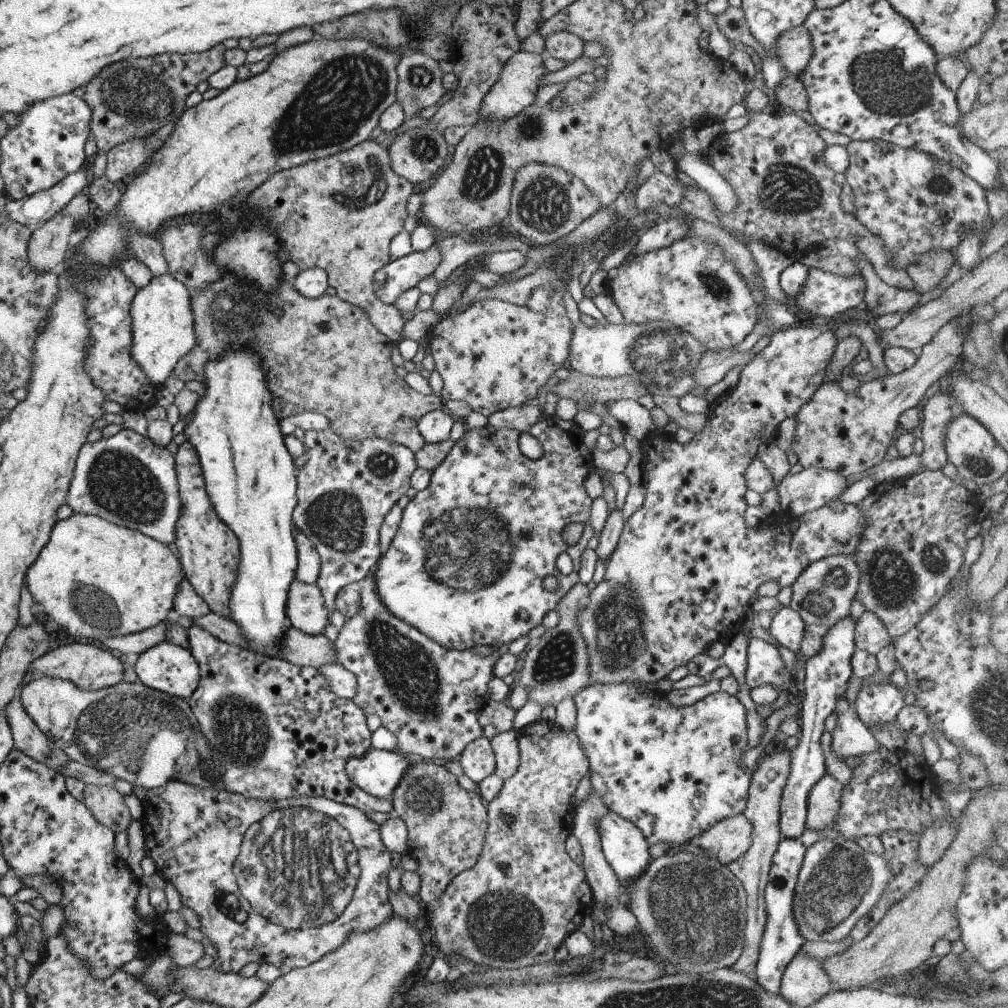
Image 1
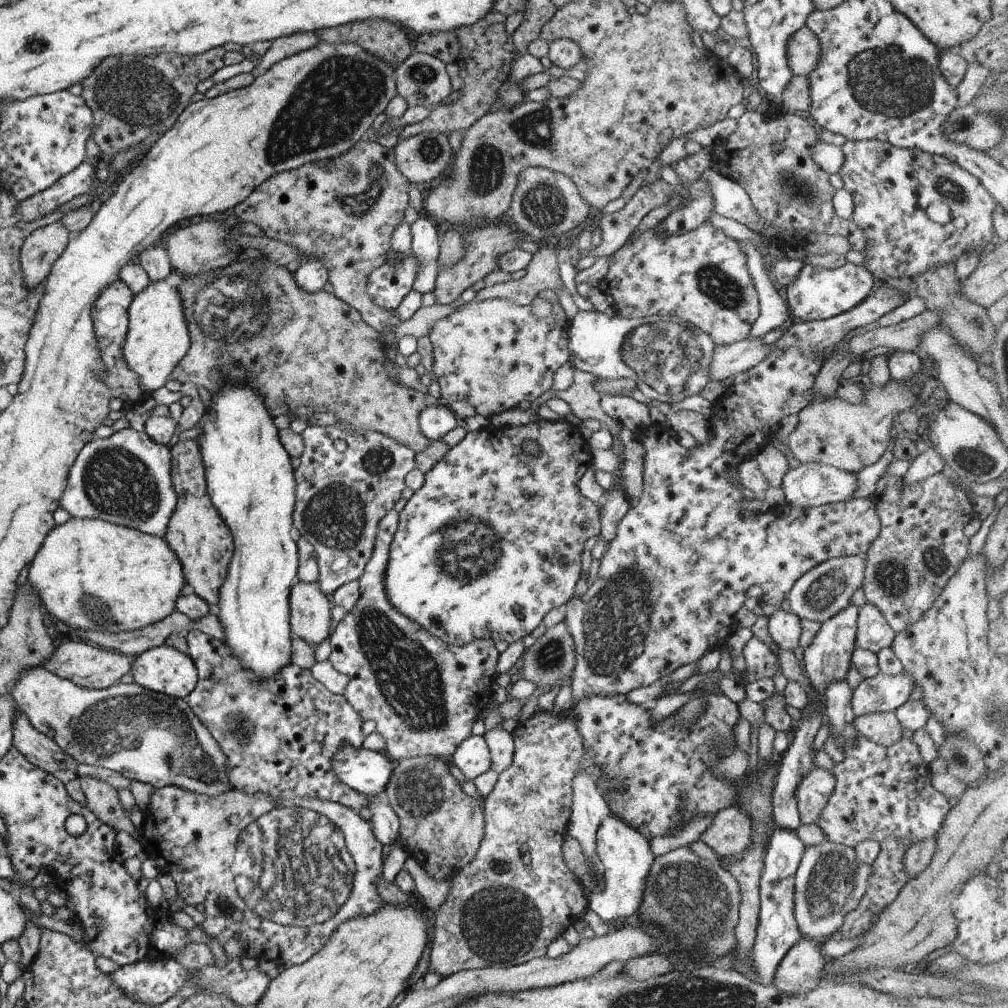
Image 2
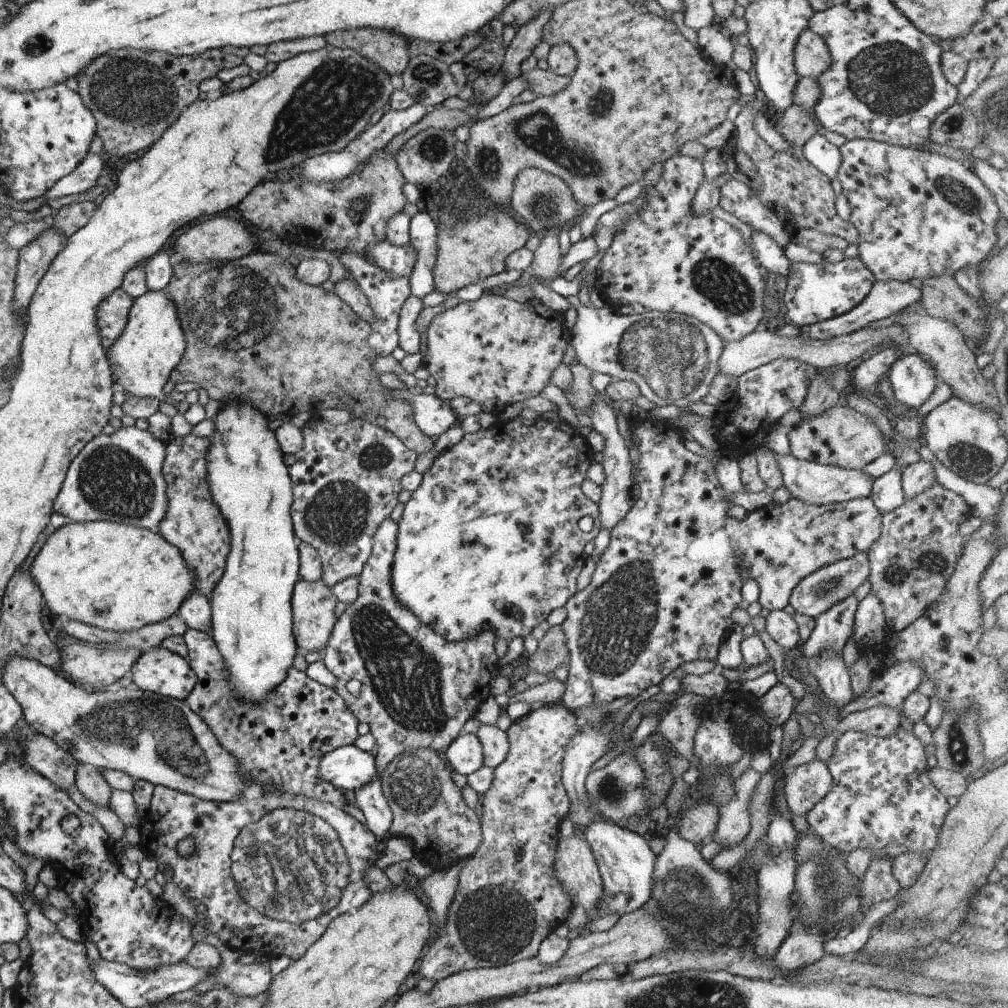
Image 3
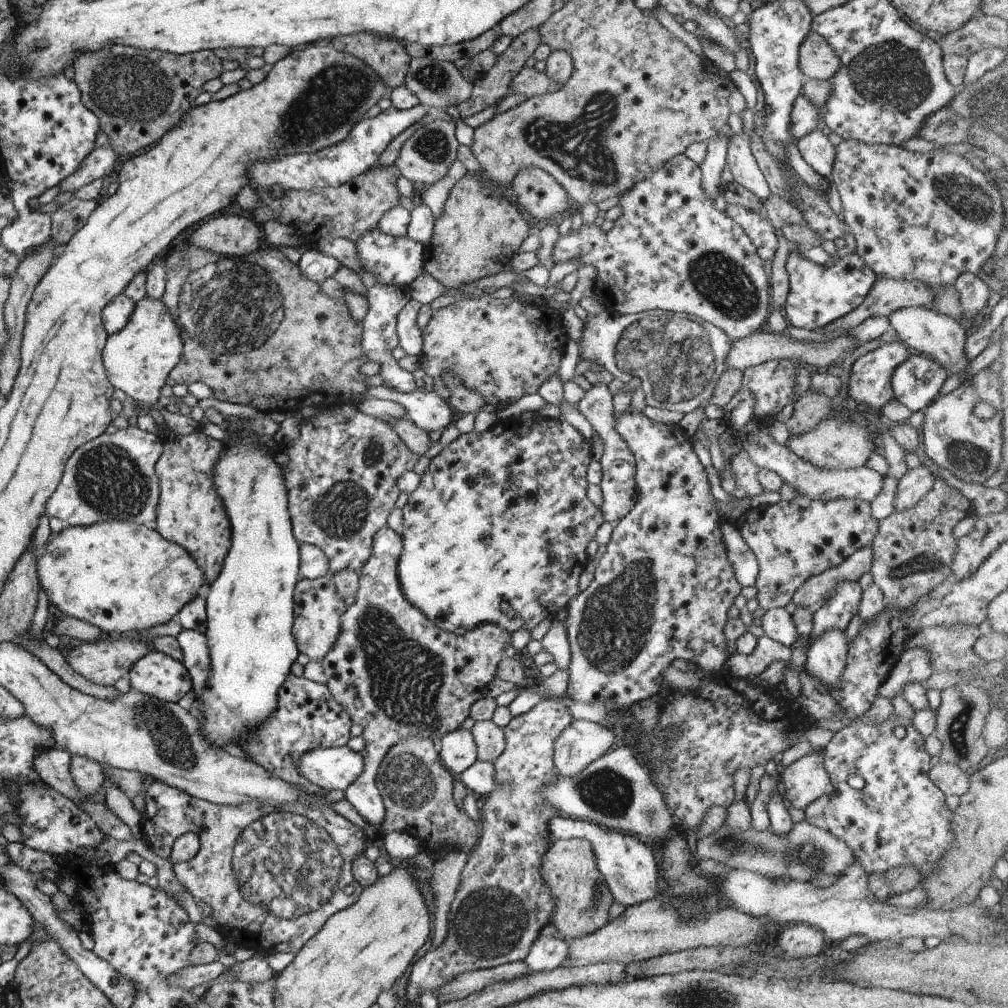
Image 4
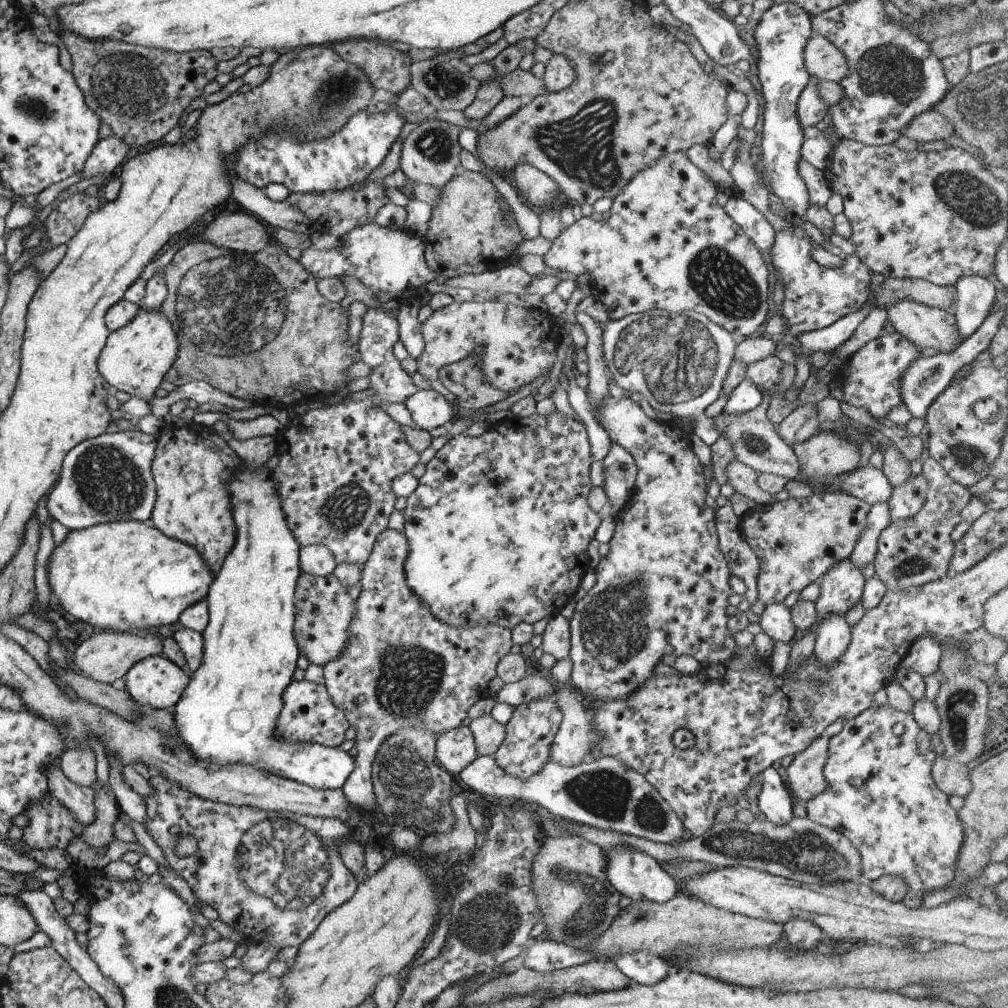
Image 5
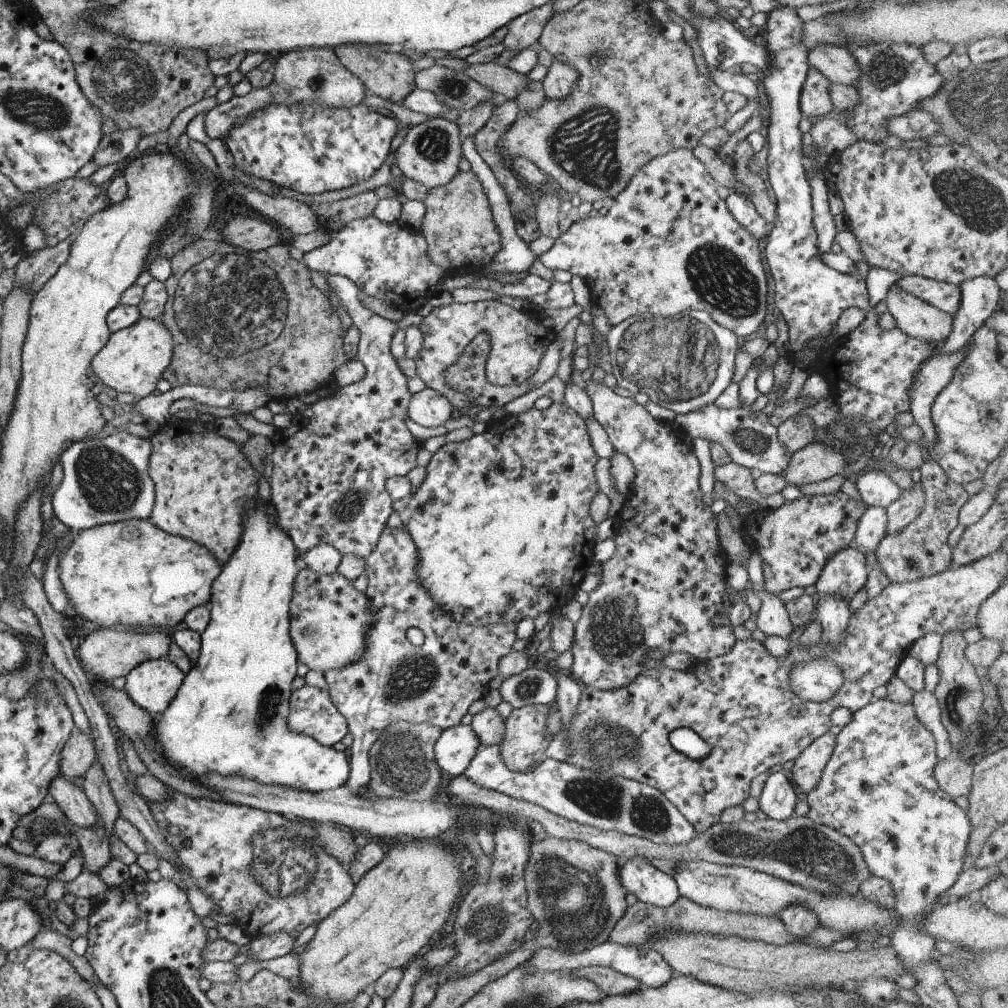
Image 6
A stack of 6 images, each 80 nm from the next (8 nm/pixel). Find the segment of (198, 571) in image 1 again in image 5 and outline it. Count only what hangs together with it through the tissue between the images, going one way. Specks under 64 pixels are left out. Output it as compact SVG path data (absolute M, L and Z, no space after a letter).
M161 427L156 437L155 456L151 461L150 471L156 488L156 497L148 523L167 538L172 538L192 546L205 561L206 567L215 576L221 568L223 559L231 550L235 538L235 525L230 511L226 482L228 476L245 464L234 450L211 429L211 427L177 428Z

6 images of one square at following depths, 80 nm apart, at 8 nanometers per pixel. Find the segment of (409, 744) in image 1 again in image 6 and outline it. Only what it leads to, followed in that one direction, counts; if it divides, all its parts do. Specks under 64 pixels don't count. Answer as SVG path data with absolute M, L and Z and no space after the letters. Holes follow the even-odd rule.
M383 527L371 554L364 558L363 574L367 576L364 595L370 603L368 608L374 611L374 621L364 632L364 651L357 660L322 674L330 701L345 718L348 733L352 738L348 758L350 771L344 785L354 793L368 792L369 749L390 722L403 721L414 725L427 723L441 731L457 726L468 712L469 705L482 698L489 680L497 676L499 659L512 650L511 646L516 639L515 623L493 623L473 627L456 623L451 617L444 615L420 582L417 582L415 547L405 528ZM411 627L419 628L423 633L424 639L420 646L414 646L405 637L405 630Z

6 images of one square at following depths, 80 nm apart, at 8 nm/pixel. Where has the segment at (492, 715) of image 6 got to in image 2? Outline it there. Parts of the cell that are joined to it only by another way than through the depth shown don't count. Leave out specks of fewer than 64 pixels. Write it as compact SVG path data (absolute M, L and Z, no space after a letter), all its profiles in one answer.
M497 727L484 732L482 735L490 754L490 768L499 774L512 761L514 744L512 734Z

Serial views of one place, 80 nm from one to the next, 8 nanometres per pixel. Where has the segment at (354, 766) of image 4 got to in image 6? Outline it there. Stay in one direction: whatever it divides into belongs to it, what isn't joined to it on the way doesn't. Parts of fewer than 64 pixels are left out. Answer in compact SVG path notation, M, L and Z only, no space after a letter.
M259 499L255 502L255 507L245 507L240 518L242 531L235 550L229 555L225 564L220 566L219 574L212 580L210 597L207 602L210 610L209 624L200 633L200 649L198 659L193 666L184 674L183 682L177 689L173 700L166 706L163 713L155 716L153 721L153 736L157 736L155 745L161 747L159 753L171 765L177 765L183 774L197 778L207 773L217 773L221 777L229 775L241 775L257 781L260 785L281 785L284 787L306 790L309 792L324 791L334 789L345 784L350 766L348 758L343 751L336 751L333 747L326 747L316 740L305 735L298 735L288 730L286 727L286 716L288 713L288 698L292 689L292 680L295 678L295 668L298 662L292 640L289 636L290 620L289 607L292 595L294 578L300 567L296 558L296 550L293 541L276 525L276 514L269 514L261 511L258 507Z

